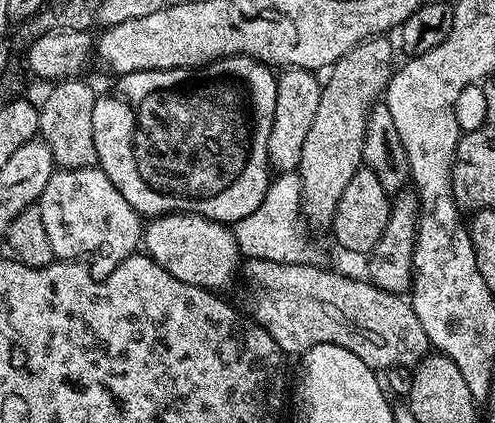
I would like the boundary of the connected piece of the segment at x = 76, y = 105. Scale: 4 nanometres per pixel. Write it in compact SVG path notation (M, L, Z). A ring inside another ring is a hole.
M59 80L39 106L39 133L45 144L49 144L49 152L53 152L53 160L56 167L61 170L76 170L86 166L95 166L98 163L97 144L93 144L93 108L97 91L87 82L75 82L79 80Z

